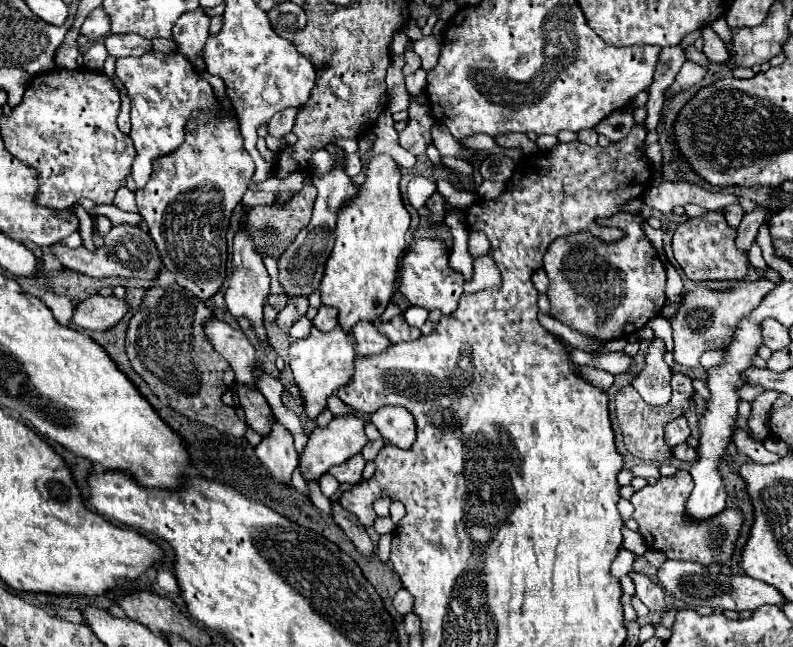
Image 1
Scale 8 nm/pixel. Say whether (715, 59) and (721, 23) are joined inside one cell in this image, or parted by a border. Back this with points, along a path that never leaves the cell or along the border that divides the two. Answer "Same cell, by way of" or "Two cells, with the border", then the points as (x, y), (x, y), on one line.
Two cells, with the border (710, 26), (711, 29), (713, 29), (713, 32), (715, 32), (719, 36), (721, 41), (723, 41), (725, 47), (727, 47), (728, 50), (730, 50)

